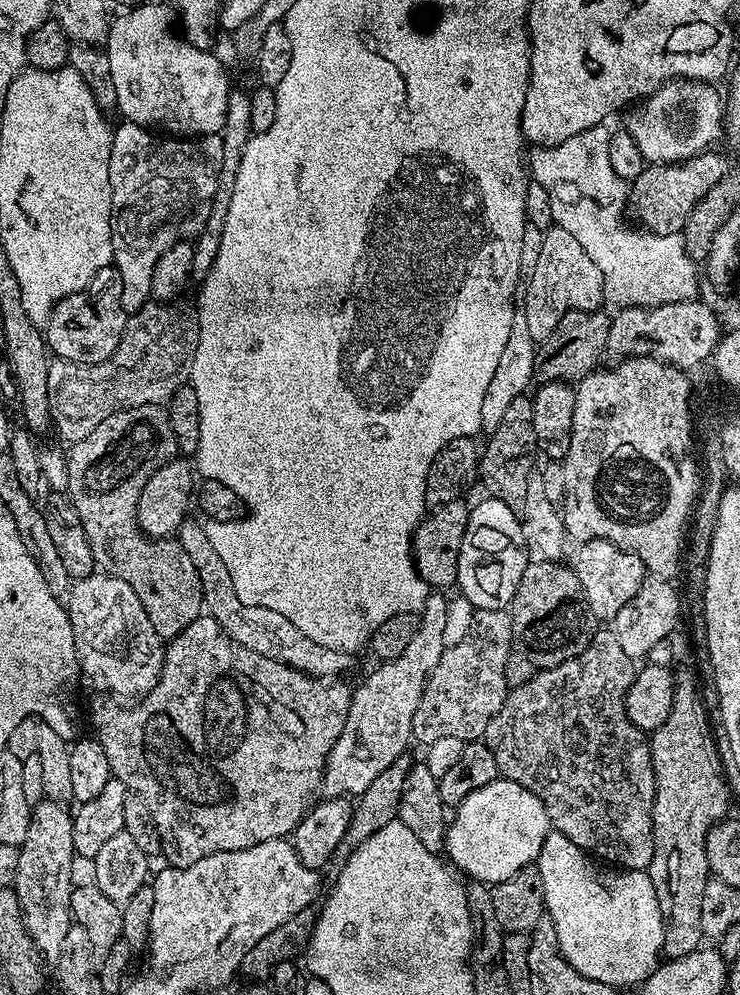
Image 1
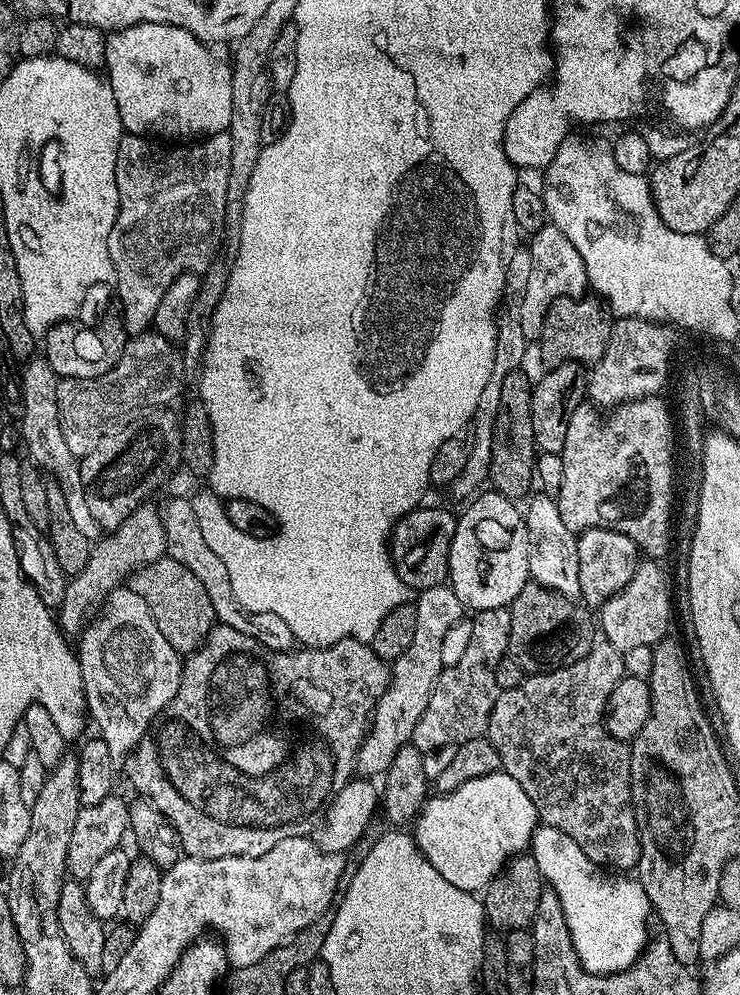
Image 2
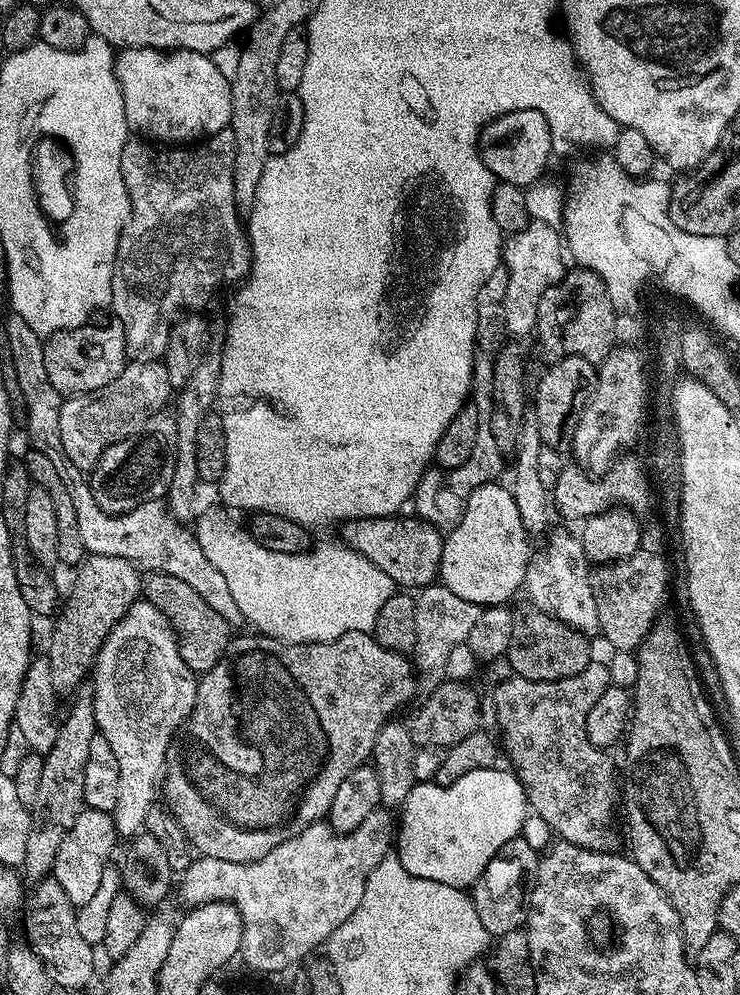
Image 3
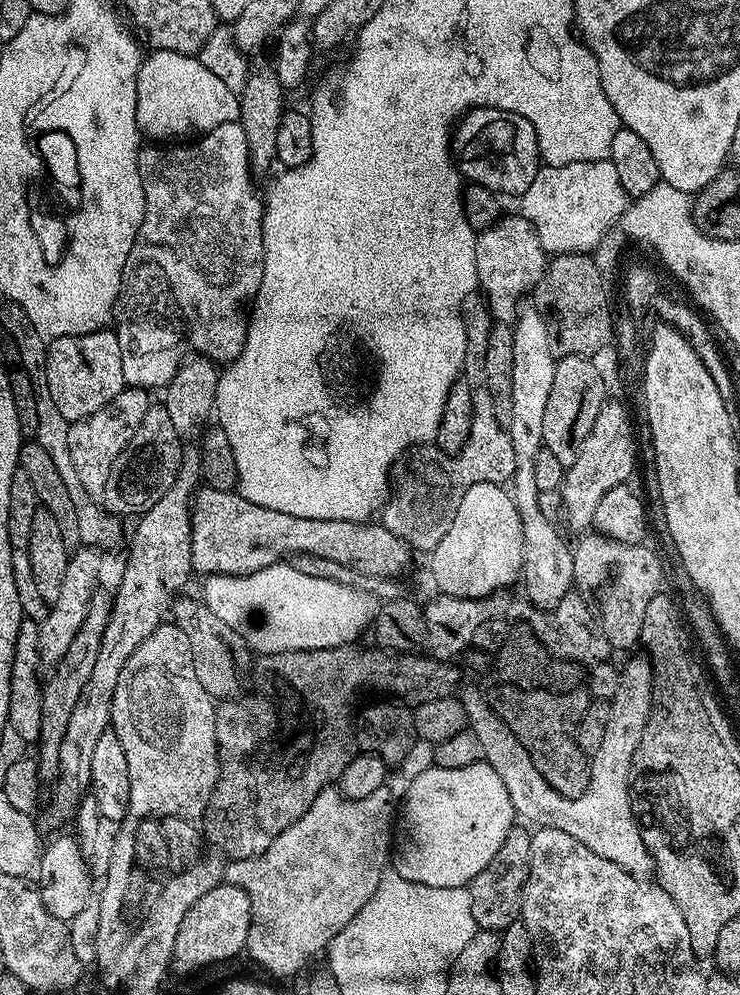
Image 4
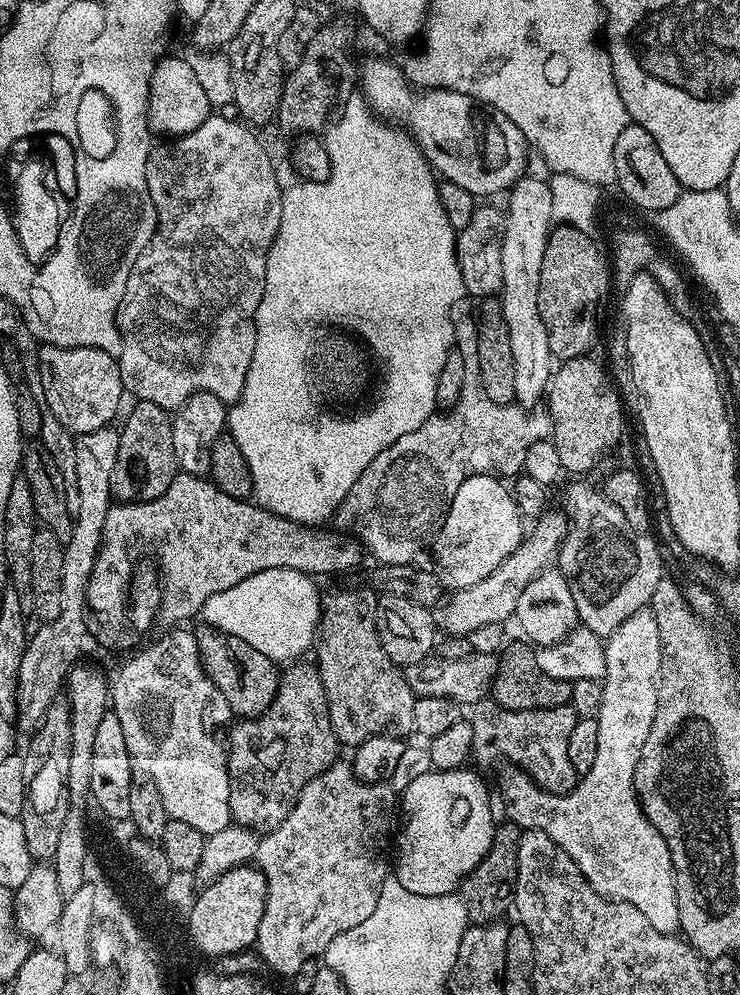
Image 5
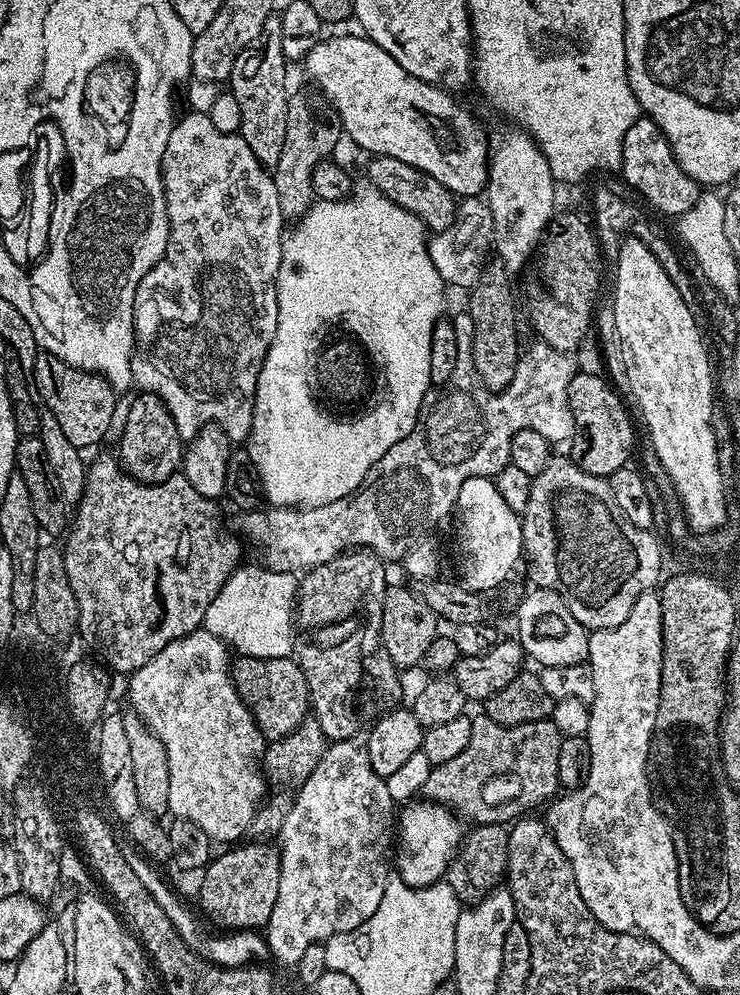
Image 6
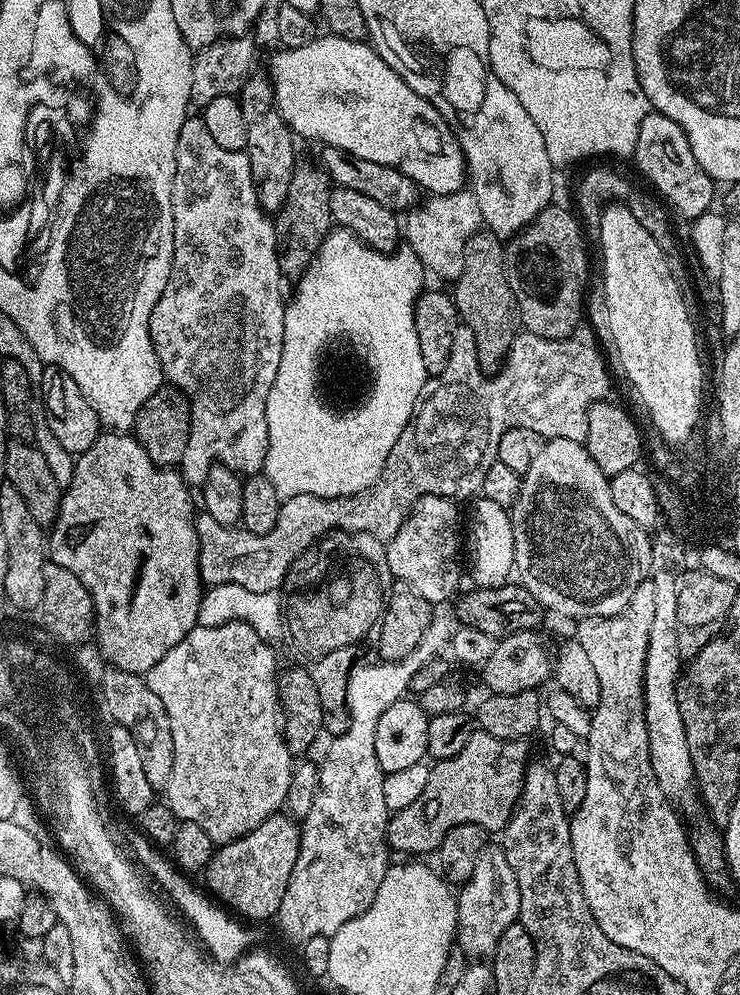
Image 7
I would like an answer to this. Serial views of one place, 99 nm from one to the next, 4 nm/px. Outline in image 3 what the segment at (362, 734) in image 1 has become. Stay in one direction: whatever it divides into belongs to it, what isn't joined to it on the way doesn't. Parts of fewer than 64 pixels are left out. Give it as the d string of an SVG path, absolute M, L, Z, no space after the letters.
M433 582L428 587L419 589L415 602L416 644L411 650L411 655L414 657L414 667L417 673L423 677L423 687L425 684L425 689L431 690L436 687L437 677L444 671L446 658L450 658L450 650L454 650L454 646L467 641L470 630L474 630L474 622L478 622L482 608L474 602L466 602L458 598L458 594L454 594L445 584L439 582Z

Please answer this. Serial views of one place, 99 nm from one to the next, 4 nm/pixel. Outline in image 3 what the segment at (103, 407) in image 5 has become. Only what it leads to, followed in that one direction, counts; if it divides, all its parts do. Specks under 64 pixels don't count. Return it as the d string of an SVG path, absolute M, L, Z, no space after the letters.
M87 327L56 330L49 335L52 337L44 340L46 375L50 377L54 390L58 390L65 397L97 392L102 386L114 382L114 378L122 374L126 363L123 328Z

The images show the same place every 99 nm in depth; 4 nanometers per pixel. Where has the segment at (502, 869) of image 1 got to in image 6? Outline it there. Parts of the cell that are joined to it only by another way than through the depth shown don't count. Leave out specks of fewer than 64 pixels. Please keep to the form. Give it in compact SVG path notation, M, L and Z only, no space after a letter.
M420 798L403 805L398 812L398 843L394 848L394 868L400 871L398 879L412 888L437 883L447 873L448 864L460 849L460 842L466 835L463 826L461 817L442 804Z

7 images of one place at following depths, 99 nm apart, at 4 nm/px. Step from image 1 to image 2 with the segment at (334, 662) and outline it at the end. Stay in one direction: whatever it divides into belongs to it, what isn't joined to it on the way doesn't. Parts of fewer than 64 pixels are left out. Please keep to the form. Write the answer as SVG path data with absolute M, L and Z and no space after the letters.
M176 496L168 505L163 505L162 519L164 522L164 533L166 534L167 555L173 560L177 560L198 582L202 582L202 587L206 590L206 595L210 597L210 606L214 606L214 614L219 623L230 626L250 638L254 642L262 642L275 652L291 652L294 648L294 637L290 626L278 618L278 614L266 614L265 612L251 612L246 610L234 598L232 587L230 586L230 574L226 574L226 566L222 558L214 550L210 550L209 544L202 538L201 527L198 524L197 515L188 498Z

